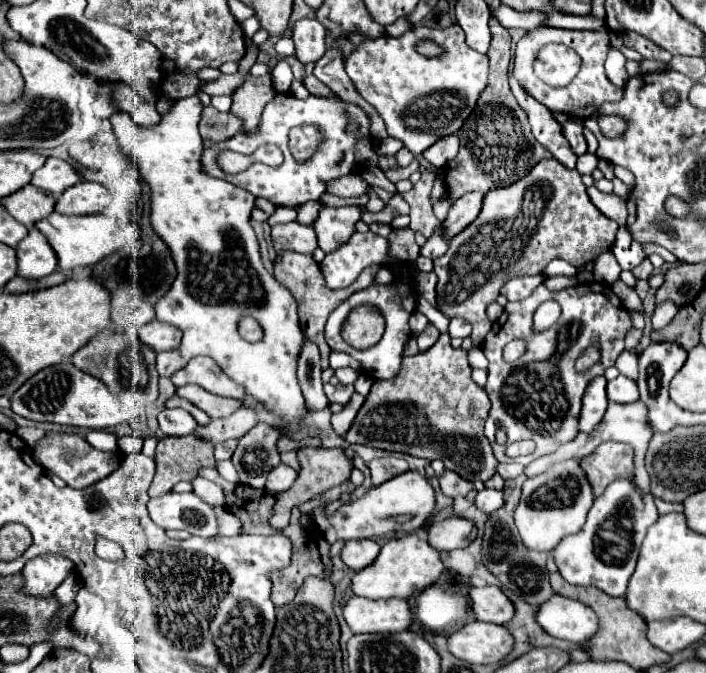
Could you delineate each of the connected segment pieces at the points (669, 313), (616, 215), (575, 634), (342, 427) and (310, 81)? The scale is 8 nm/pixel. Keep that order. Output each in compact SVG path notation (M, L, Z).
M665 300L665 302L657 304L657 306L655 306L655 314L653 314L653 318L651 318L653 328L655 328L655 330L665 328L675 314L677 314L677 308L675 308L675 304L673 304L671 300L669 300L669 302Z
M594 185L587 188L588 196L599 208L599 212L603 212L607 218L615 220L619 226L625 226L627 220L627 206L625 200L619 198L617 194L603 194Z
M551 596L537 610L537 624L555 638L569 642L585 642L597 632L597 616L593 610L567 596Z
M355 392L355 394L351 396L351 400L345 404L345 408L343 408L339 414L333 414L331 426L333 426L333 430L335 430L339 436L345 436L345 434L347 434L347 430L349 430L349 426L353 424L359 408L363 406L363 402L365 402L365 396L361 396L361 394Z
M313 74L307 76L307 78L303 78L303 84L305 84L305 88L307 88L313 96L321 96L321 98L333 98L333 96L335 96L321 80L317 80Z

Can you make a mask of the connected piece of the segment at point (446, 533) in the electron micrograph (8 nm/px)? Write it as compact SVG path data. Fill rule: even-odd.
M437 520L427 530L427 542L439 552L449 552L455 548L467 548L477 536L475 526L469 520Z

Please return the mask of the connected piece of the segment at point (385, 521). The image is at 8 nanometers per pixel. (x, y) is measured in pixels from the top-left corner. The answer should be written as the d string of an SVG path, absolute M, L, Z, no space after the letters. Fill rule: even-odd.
M415 470L403 472L401 476L383 482L377 488L371 488L365 496L343 504L339 510L335 510L331 516L325 518L325 506L317 506L313 510L313 518L319 522L327 522L327 534L335 534L339 540L355 540L355 538L373 538L383 536L389 532L411 532L415 528L421 528L435 506L435 492L425 476L421 476ZM397 516L411 516L409 522L395 522Z

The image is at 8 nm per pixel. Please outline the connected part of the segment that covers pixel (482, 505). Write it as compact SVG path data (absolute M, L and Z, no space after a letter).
M485 488L475 498L475 506L485 514L501 508L501 504L503 504L503 492L501 490L487 490Z

